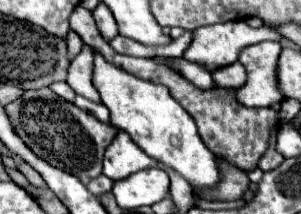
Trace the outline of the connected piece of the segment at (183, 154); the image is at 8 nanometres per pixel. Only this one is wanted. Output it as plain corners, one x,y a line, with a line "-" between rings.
94,50
92,82
100,92
102,104
110,110
110,124
124,130
148,156
180,172
194,190
218,184
220,172
216,156
202,142
194,118
170,96
166,86
142,80
120,66
106,62
98,50

